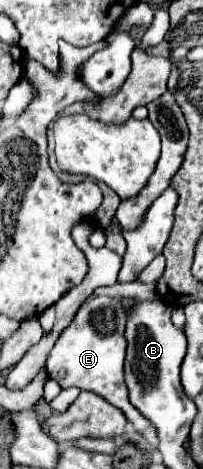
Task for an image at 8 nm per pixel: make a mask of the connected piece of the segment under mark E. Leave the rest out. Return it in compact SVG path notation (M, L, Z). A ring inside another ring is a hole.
M108 296L92 298L78 310L66 332L60 334L58 342L50 352L50 362L46 362L46 372L50 372L50 378L56 380L60 388L76 386L80 390L90 390L102 396L112 406L120 408L127 420L133 424L134 430L142 434L150 424L128 402L128 389L123 369L126 355L124 324L126 324L126 314L120 300Z

